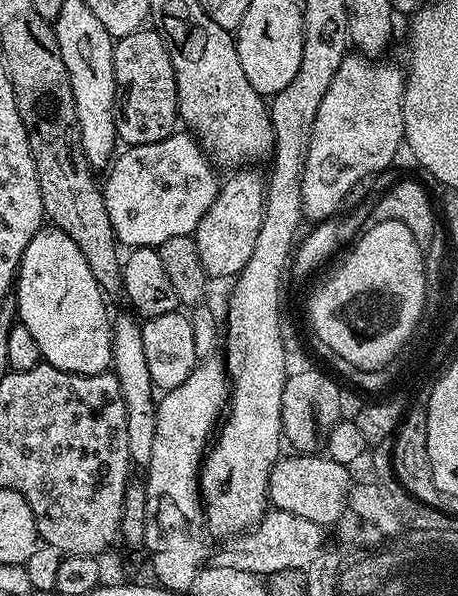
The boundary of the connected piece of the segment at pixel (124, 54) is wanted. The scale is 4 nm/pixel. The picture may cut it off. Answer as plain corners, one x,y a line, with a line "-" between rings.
142,29
116,40
113,64
117,82
117,138
122,144
158,143
179,127
175,69
160,30

